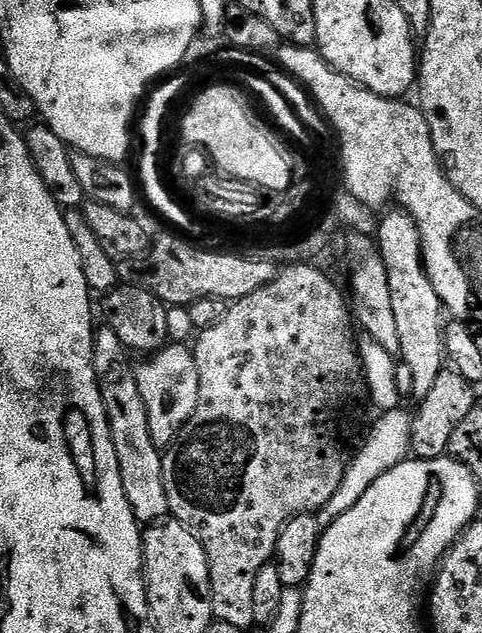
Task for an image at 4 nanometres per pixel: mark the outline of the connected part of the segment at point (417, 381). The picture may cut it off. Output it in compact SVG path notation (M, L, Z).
M392 208L378 218L377 248L385 263L393 316L397 322L397 336L401 338L398 356L412 371L413 398L422 399L429 395L437 375L441 375L445 368L445 310L423 266L423 248L417 223L402 208Z

